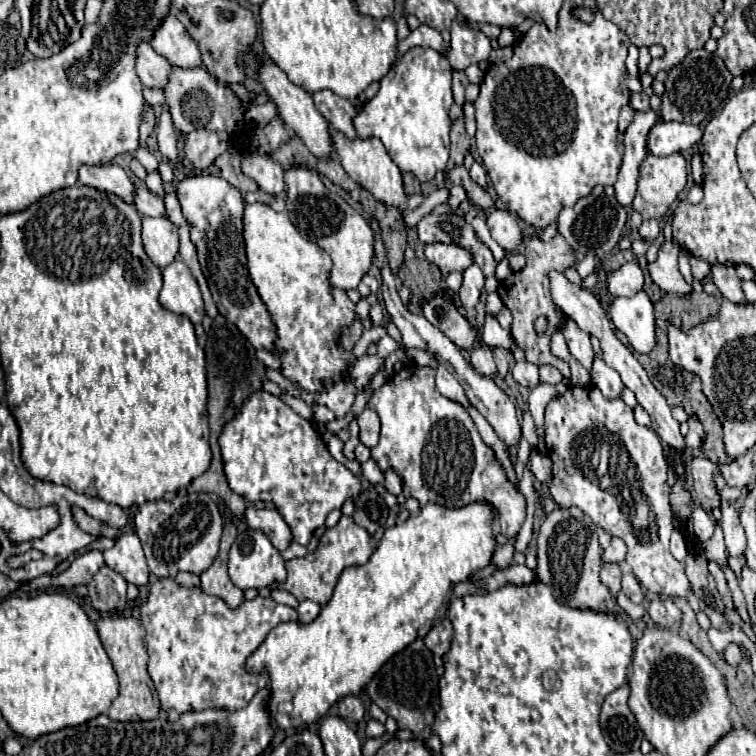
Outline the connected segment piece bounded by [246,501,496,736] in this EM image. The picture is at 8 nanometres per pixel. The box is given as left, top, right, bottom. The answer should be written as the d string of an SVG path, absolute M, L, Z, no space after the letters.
M474 501L460 509L428 503L418 515L408 517L402 525L386 529L380 545L366 565L348 567L340 575L332 599L312 623L304 625L292 621L276 625L264 643L246 659L248 673L266 673L270 679L268 711L272 727L291 736L298 725L308 725L322 719L332 703L350 693L358 695L394 653L428 633L428 627L436 619L438 609L444 605L448 591L466 581L474 571L490 565L496 549L496 539L492 533L494 521L496 509L492 509L488 501Z

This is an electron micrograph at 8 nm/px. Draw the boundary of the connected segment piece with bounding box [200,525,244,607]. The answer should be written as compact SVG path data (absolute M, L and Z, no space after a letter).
M226 525L224 533L222 533L222 541L220 541L220 553L216 557L216 561L212 563L210 569L206 569L200 575L200 587L204 593L208 595L216 595L222 597L230 607L238 607L244 601L244 591L238 589L232 579L228 577L226 571L226 561L228 561L228 551L232 547L236 539L236 527L234 525Z

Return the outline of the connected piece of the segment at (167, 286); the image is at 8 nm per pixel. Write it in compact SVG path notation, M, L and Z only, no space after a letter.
M176 259L166 269L162 269L162 275L164 287L160 291L160 305L178 315L186 315L194 325L200 325L206 311L190 269L180 259Z

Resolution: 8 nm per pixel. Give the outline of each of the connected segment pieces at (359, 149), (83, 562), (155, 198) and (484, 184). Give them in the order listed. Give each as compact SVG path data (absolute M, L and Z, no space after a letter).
M332 129L330 133L332 133L332 147L334 147L336 155L340 157L340 163L344 167L344 171L350 175L350 179L354 179L364 189L368 189L378 201L382 201L390 207L400 207L402 211L412 211L412 209L416 209L418 205L424 203L424 195L414 195L414 197L404 195L400 169L392 163L392 159L388 157L388 153L384 149L384 145L376 137L348 139L344 133L340 133L336 129Z
M88 551L80 557L76 557L70 567L56 575L56 577L38 577L38 579L32 579L28 585L22 587L22 591L34 591L34 589L42 589L46 585L58 585L58 587L76 587L76 585L88 585L94 577L94 573L104 565L104 559L102 559L102 553L100 551Z
M134 183L136 189L136 201L134 207L140 211L140 215L148 215L148 217L162 217L164 215L164 203L160 195L154 195L146 185L138 185Z
M474 163L472 167L470 167L470 177L472 177L472 181L476 181L484 191L488 189L488 179L486 179L486 169L480 165L480 163Z

